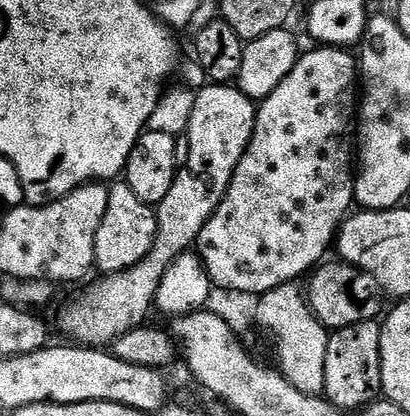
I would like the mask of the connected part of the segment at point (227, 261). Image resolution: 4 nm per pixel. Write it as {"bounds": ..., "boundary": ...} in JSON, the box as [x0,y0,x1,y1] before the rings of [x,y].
{"bounds":[196,48,360,295],"boundary":[[[314,48],[318,49],[312,50],[311,53],[303,52],[299,56],[296,67],[292,67],[292,71],[286,76],[284,83],[280,83],[280,87],[276,87],[276,91],[272,91],[272,95],[268,95],[257,106],[254,115],[252,139],[248,143],[248,147],[244,151],[244,155],[232,175],[230,186],[224,195],[224,199],[218,204],[218,210],[210,216],[208,223],[204,227],[204,231],[200,231],[196,242],[196,252],[202,258],[204,267],[208,271],[211,286],[261,295],[281,285],[289,285],[297,282],[299,280],[297,277],[301,273],[303,275],[309,274],[325,258],[322,256],[329,249],[331,252],[332,246],[335,244],[338,236],[338,231],[341,229],[343,221],[346,220],[348,214],[351,212],[350,205],[353,206],[355,204],[356,145],[352,140],[352,130],[356,125],[356,106],[360,101],[360,65],[356,60],[355,54],[354,57],[350,54],[353,52],[349,48]]]}

